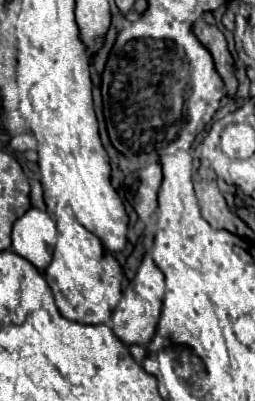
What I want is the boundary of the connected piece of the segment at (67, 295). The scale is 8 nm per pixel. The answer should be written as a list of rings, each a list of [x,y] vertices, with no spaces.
[[[62,203],[56,205],[56,227],[58,227],[58,243],[54,249],[54,257],[50,267],[46,269],[46,283],[50,285],[56,307],[62,317],[82,325],[100,325],[108,323],[116,303],[122,297],[122,269],[114,255],[106,253],[104,245],[96,235],[80,227],[76,219],[72,219],[72,211]]]

